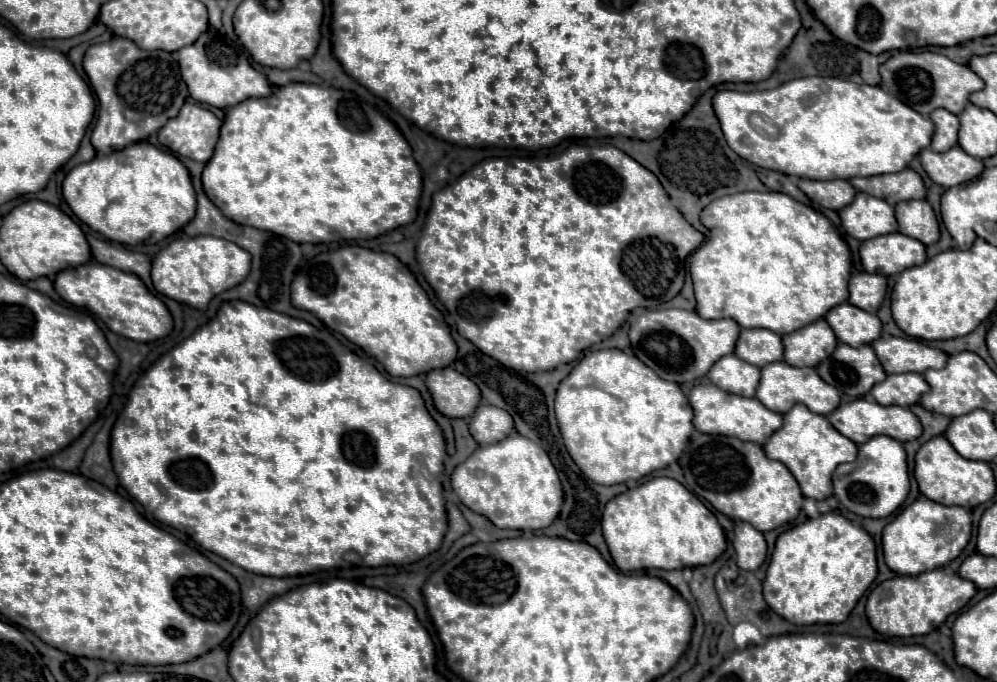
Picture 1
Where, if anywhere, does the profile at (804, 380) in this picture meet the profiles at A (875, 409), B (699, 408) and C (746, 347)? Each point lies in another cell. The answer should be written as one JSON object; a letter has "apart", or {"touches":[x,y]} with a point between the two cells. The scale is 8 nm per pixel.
{"A":{"touches":[835,409]},"B":{"touches":[767,407]},"C":{"touches":[771,363]}}

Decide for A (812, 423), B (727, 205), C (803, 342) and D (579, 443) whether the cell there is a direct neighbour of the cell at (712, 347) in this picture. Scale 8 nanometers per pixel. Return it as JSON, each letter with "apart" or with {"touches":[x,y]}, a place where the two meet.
{"A":"apart","B":{"touches":[718,318]},"C":"apart","D":{"touches":[654,371]}}

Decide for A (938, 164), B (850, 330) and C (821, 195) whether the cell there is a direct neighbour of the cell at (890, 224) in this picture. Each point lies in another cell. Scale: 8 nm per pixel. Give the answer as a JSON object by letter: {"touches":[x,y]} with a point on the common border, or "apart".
{"A":"apart","B":"apart","C":{"touches":[849,203]}}

